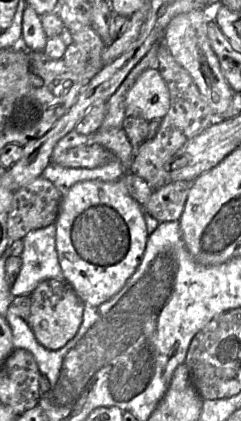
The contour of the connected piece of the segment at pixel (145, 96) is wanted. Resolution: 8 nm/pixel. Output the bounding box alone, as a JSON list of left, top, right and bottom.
[125,69,169,121]

